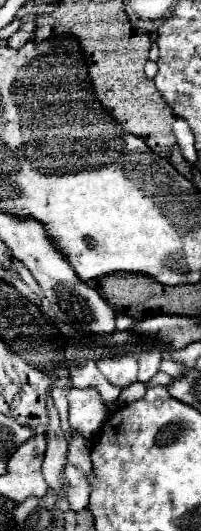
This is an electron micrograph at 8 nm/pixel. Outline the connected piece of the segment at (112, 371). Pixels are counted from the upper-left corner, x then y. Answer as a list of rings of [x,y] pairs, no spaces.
[[[122,355],[114,359],[104,359],[96,363],[104,377],[118,389],[126,389],[134,381],[138,381],[138,363],[134,355]]]

